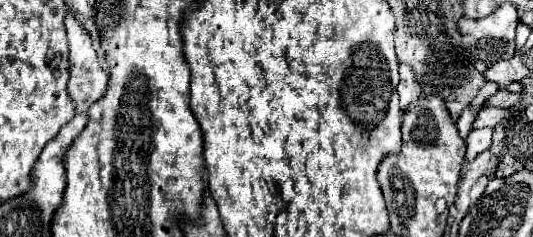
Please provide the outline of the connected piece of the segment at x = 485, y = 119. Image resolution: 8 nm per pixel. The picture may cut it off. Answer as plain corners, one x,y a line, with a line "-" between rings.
482,108
472,124
472,130
478,130
478,128
494,128
502,118
510,116
510,110
502,110
502,108

